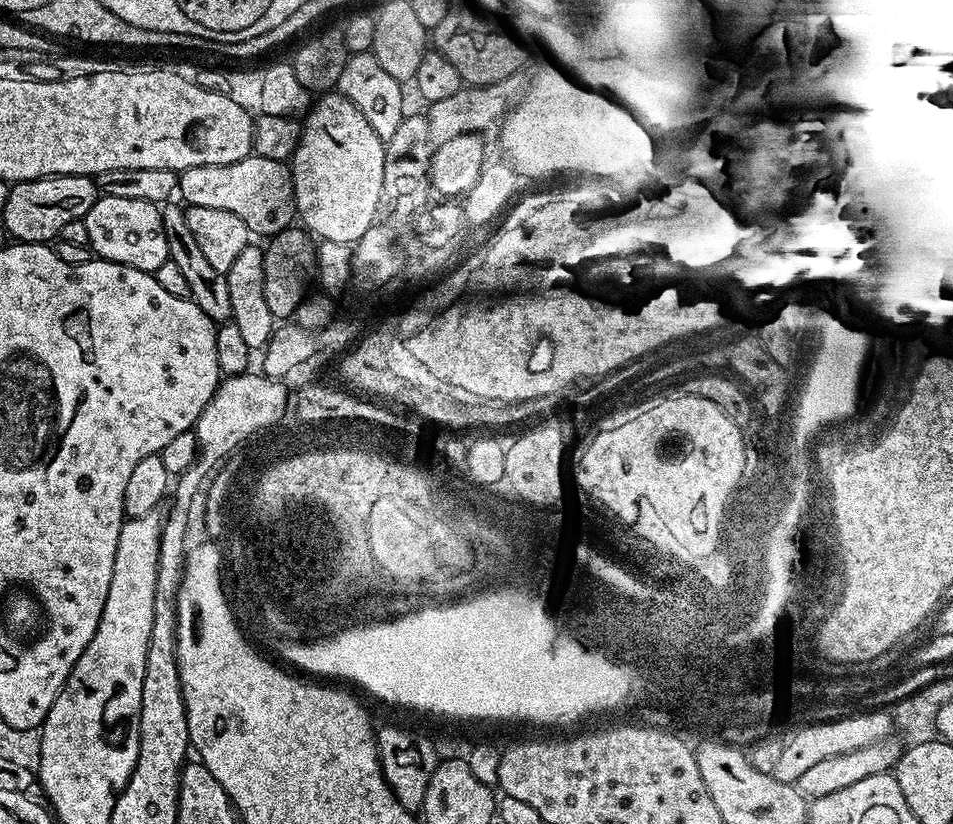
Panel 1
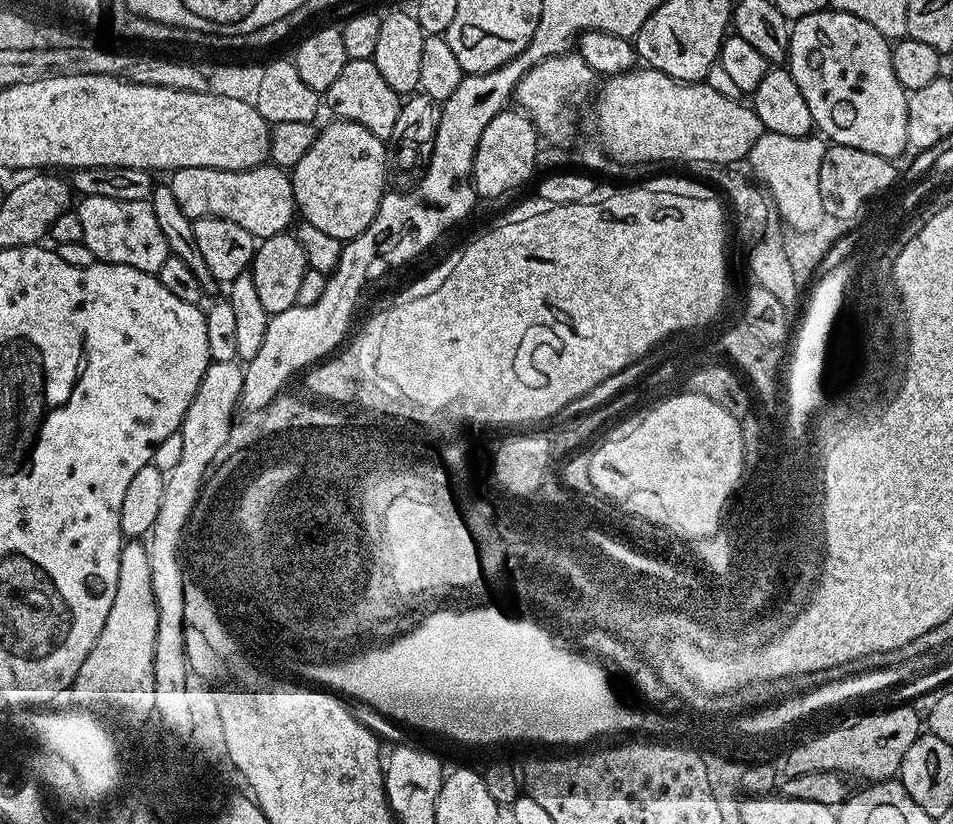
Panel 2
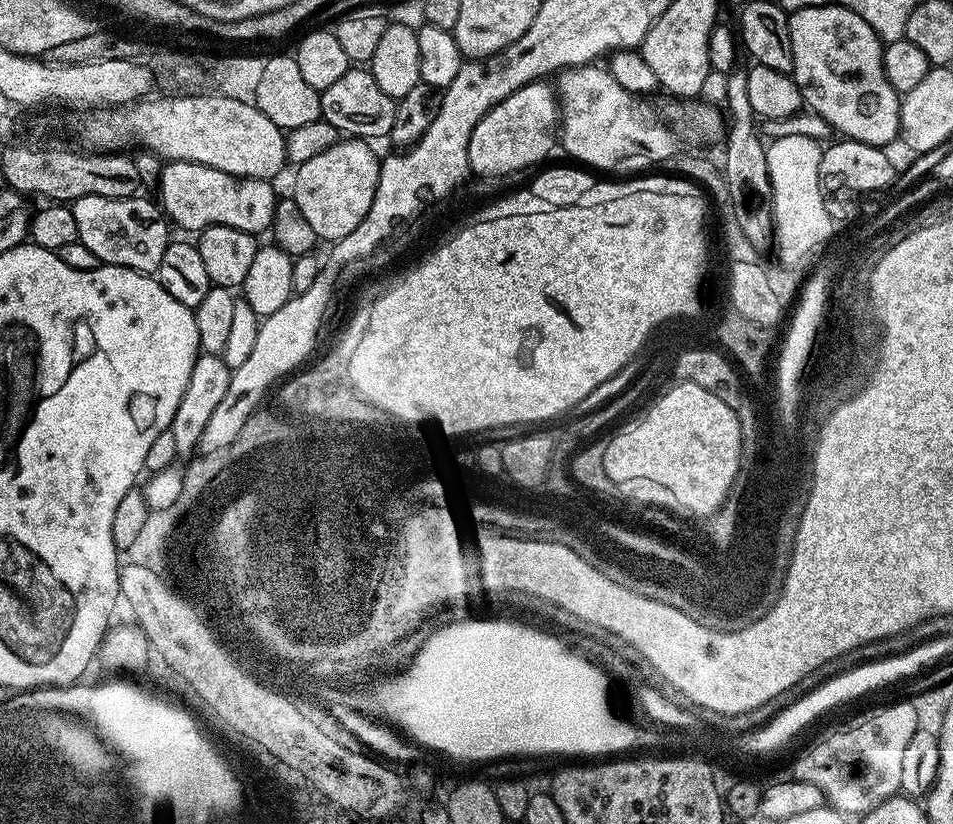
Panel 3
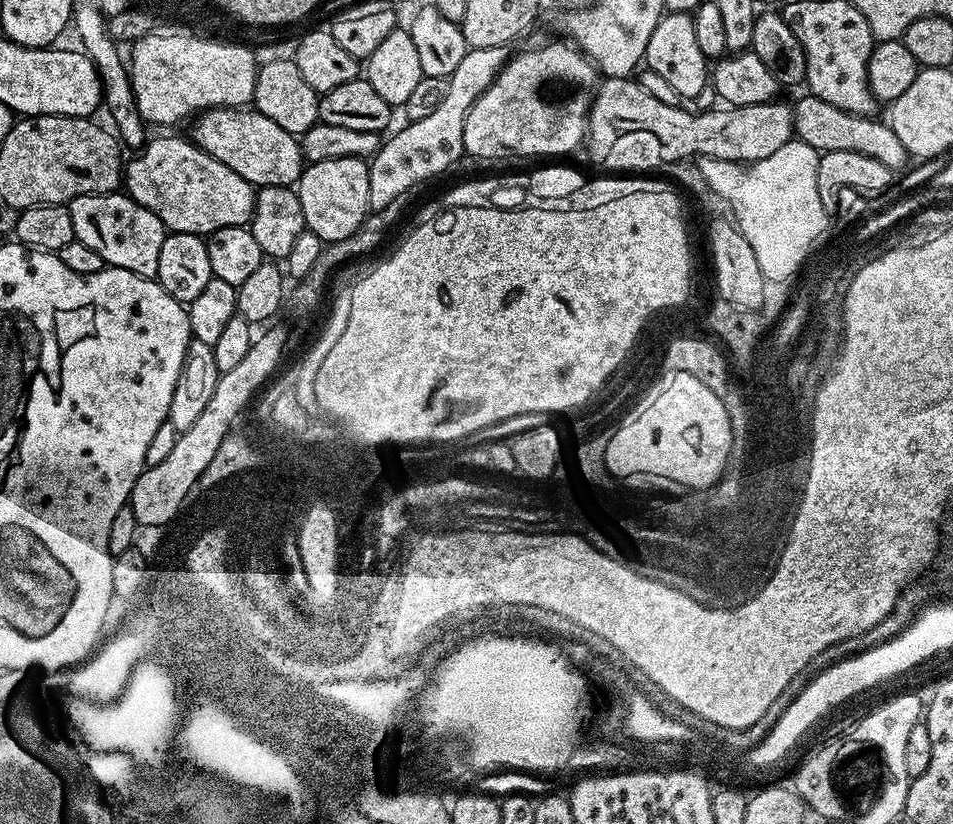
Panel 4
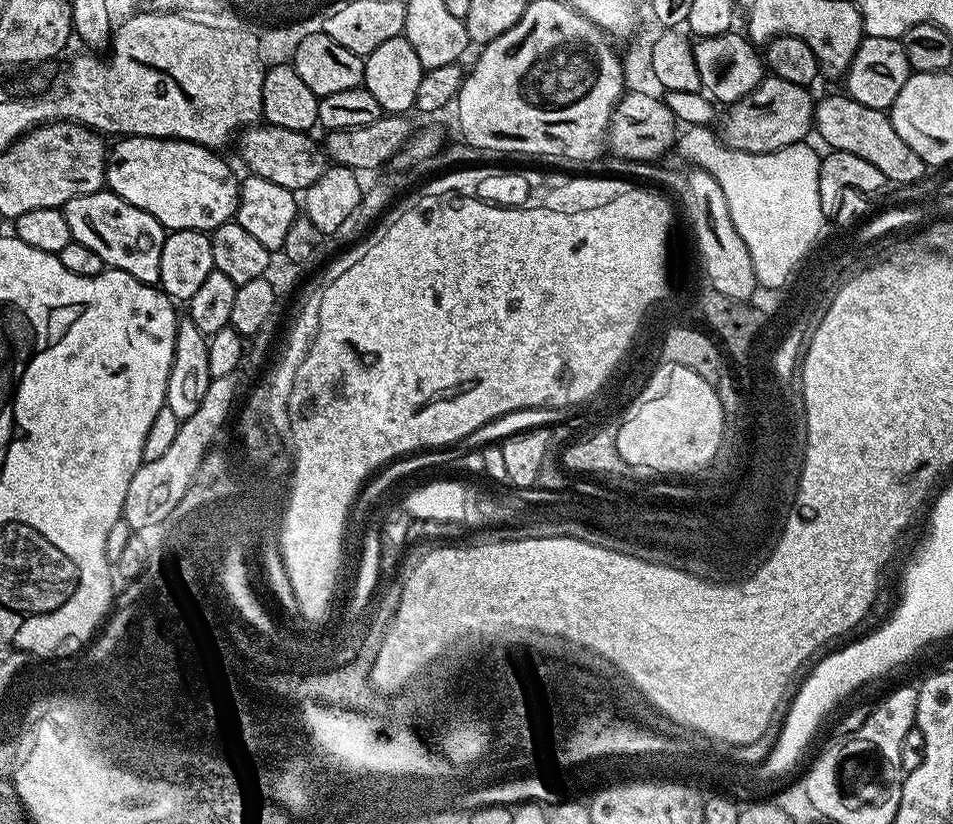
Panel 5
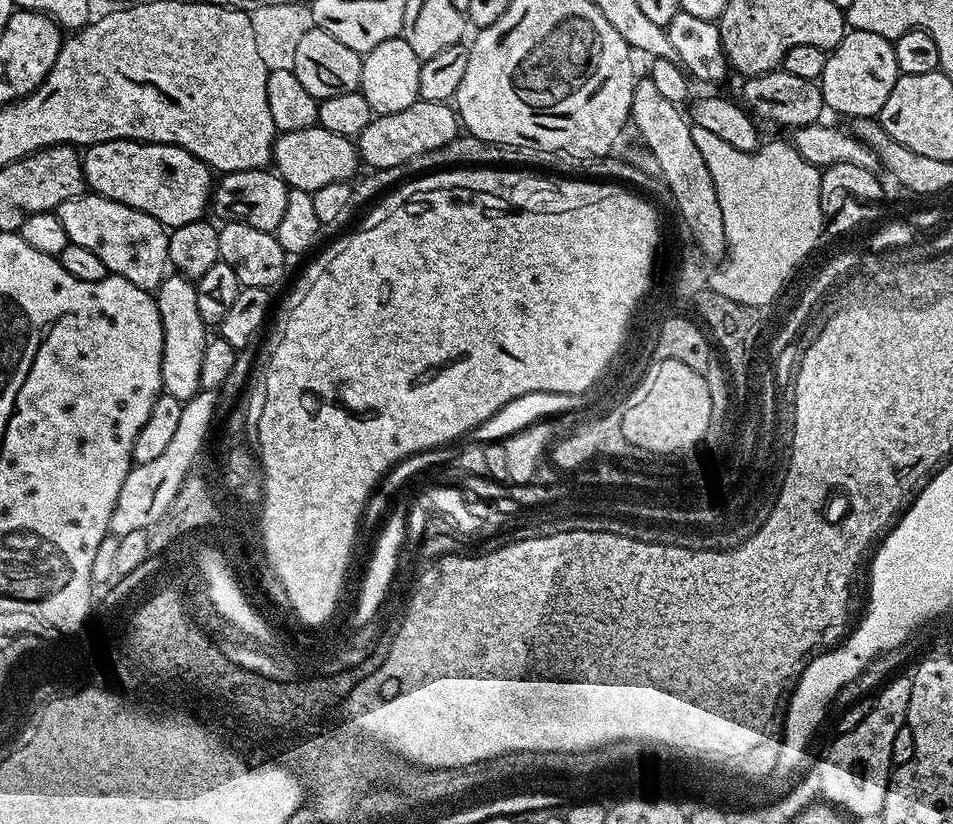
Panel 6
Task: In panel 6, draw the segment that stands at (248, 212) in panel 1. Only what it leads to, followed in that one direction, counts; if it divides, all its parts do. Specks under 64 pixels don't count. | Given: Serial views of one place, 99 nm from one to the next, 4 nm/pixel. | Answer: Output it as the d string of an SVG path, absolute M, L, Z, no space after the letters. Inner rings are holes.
M107 140L83 149L84 183L95 195L122 202L150 214L171 230L205 219L214 196L214 172L184 148L173 144L145 144L142 140Z

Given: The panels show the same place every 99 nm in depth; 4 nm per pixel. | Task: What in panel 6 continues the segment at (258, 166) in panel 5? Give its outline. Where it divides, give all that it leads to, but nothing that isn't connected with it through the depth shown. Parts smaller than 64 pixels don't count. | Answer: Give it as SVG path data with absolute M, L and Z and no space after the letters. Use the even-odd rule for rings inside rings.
M319 126L279 133L272 147L272 158L275 171L289 188L311 193L322 190L322 186L330 186L330 182L351 181L357 175L355 172L362 168L360 153L349 137Z

